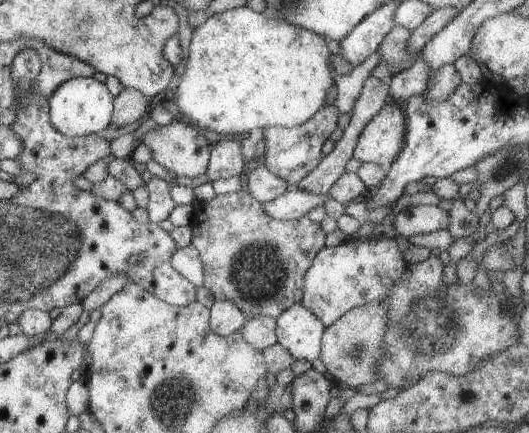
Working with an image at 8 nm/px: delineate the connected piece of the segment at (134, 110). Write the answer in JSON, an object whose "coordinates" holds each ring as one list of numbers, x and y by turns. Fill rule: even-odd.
{"coordinates":[[124,88,113,99,112,122,119,125,129,124,142,120,150,109,151,98,147,98,141,91,134,88]]}

